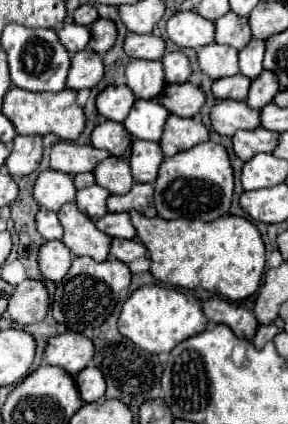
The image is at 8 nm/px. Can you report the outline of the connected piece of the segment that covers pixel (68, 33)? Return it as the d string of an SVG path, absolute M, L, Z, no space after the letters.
M64 24L58 30L58 38L62 42L62 46L66 46L66 50L70 54L76 54L80 50L84 50L90 42L90 28L88 26L80 26L80 24Z

